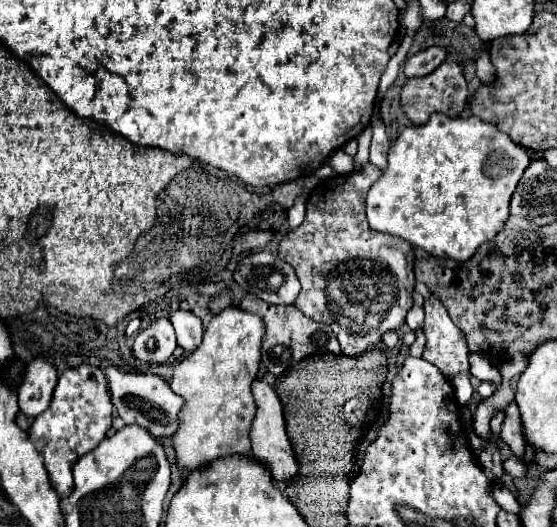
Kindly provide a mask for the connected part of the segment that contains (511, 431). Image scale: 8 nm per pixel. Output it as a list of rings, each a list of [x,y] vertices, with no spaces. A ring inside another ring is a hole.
[[[514,401],[506,409],[506,419],[502,423],[502,441],[508,443],[514,457],[520,459],[524,455],[524,439],[520,435],[520,413]]]

